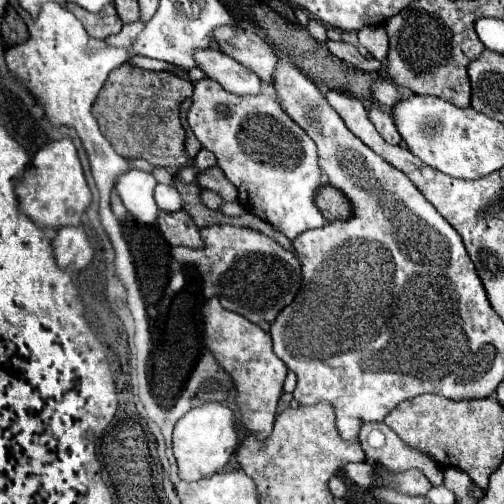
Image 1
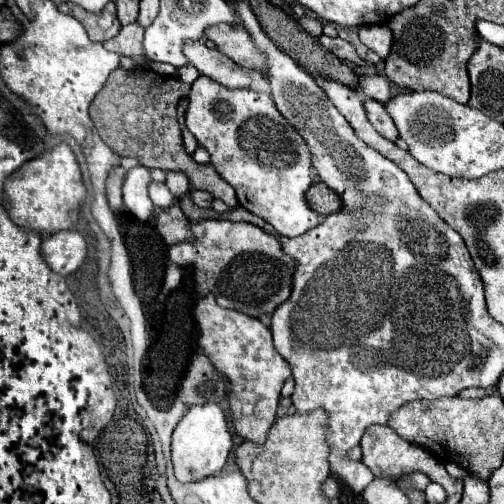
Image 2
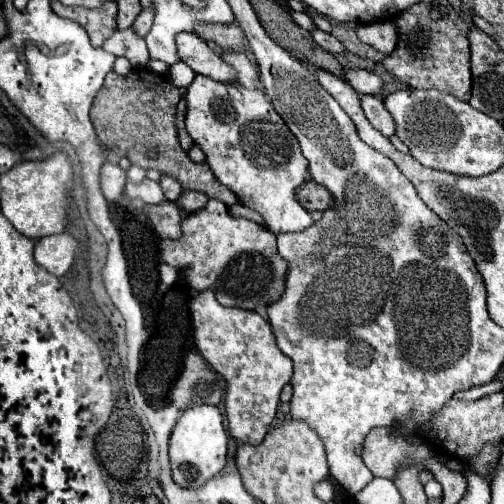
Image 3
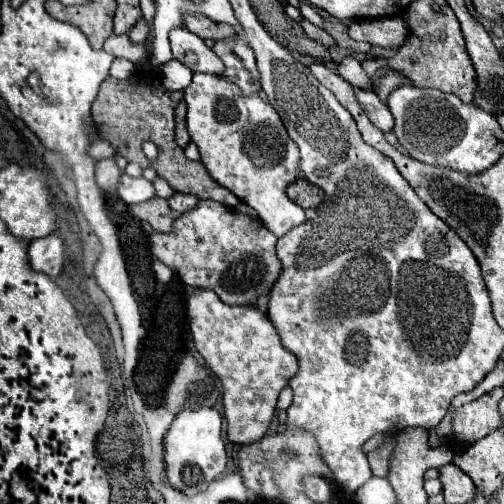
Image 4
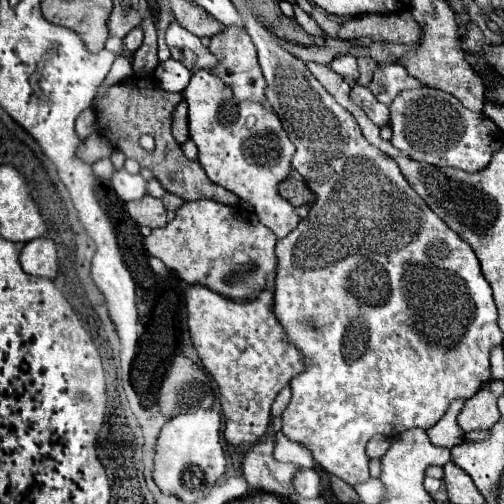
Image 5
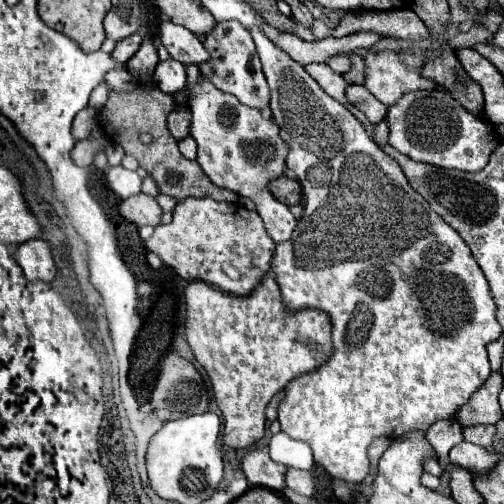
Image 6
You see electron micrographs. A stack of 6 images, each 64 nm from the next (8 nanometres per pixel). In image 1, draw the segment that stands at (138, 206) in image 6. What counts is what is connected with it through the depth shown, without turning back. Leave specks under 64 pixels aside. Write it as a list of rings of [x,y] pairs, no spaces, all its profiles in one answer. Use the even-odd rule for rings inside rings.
[[[160,212],[158,226],[170,246],[186,246],[186,248],[202,248],[204,240],[200,238],[200,228],[194,220],[184,212]]]

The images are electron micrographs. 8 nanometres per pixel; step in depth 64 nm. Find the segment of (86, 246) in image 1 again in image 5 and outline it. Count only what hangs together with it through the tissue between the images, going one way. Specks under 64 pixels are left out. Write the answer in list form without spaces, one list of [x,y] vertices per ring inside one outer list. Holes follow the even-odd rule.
[[[38,238],[26,242],[20,252],[20,264],[24,272],[44,278],[56,278],[58,274],[58,250],[50,238]]]

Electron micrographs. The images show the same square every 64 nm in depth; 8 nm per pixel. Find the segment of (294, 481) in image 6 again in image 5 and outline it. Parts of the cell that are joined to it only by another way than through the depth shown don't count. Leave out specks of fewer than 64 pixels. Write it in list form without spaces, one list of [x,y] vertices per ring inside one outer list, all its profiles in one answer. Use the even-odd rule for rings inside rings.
[[[302,470],[294,476],[294,488],[304,498],[318,498],[322,494],[320,476],[314,470]]]

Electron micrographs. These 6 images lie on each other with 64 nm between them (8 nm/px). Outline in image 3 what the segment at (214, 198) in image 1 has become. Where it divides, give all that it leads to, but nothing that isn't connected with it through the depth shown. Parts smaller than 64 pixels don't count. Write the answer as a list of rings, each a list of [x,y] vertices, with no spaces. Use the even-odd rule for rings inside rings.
[[[186,190],[182,192],[182,196],[176,200],[176,204],[184,210],[184,212],[196,212],[196,210],[202,210],[208,202],[208,196],[206,194],[200,194],[200,192],[194,192],[194,190]]]

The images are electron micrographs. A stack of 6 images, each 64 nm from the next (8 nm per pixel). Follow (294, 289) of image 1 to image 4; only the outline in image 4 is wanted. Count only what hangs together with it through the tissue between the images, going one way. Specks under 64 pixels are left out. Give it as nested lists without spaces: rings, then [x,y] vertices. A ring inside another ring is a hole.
[[[200,200],[194,210],[184,212],[180,218],[176,218],[174,230],[170,234],[152,234],[150,244],[152,254],[160,262],[170,266],[174,272],[178,272],[184,284],[192,288],[210,288],[228,306],[254,306],[258,296],[266,296],[272,292],[282,272],[282,264],[276,256],[276,236],[258,220],[252,220],[244,214],[236,214],[232,208],[212,200]]]

